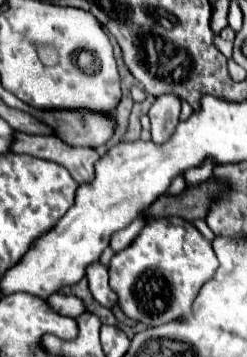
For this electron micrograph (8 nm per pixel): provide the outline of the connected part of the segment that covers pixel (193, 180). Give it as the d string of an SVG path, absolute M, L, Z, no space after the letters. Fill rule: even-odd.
M205 162L201 168L197 168L197 170L187 170L185 172L185 184L187 186L199 186L199 184L203 184L205 180L209 180L209 176L211 176L211 172L213 172L213 166L209 164L209 162Z

